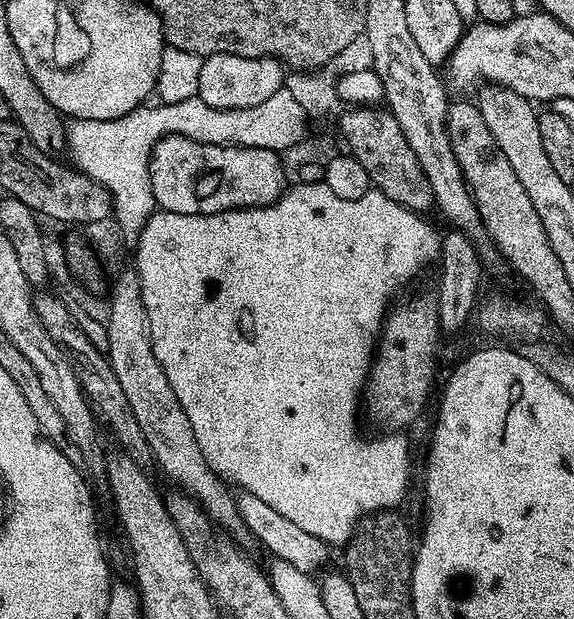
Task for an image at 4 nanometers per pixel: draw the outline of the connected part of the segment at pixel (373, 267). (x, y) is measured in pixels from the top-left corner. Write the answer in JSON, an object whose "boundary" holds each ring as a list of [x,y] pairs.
{"boundary":[[[322,183],[317,185],[296,184],[294,187],[288,188],[278,201],[273,202],[272,205],[263,205],[259,209],[230,209],[224,213],[202,213],[201,215],[177,215],[176,213],[156,211],[145,223],[138,243],[133,247],[133,253],[135,253],[133,268],[138,273],[141,283],[141,295],[143,296],[143,306],[147,312],[153,351],[157,355],[157,363],[161,363],[161,371],[165,371],[165,379],[169,379],[169,387],[173,387],[173,395],[177,395],[177,403],[181,403],[181,407],[189,419],[189,427],[193,427],[193,435],[197,435],[197,447],[201,447],[201,455],[205,455],[211,470],[230,482],[232,486],[234,486],[233,484],[240,485],[238,488],[242,492],[257,495],[257,499],[261,499],[261,503],[269,503],[269,507],[273,507],[273,511],[285,515],[285,519],[297,523],[297,527],[309,531],[309,535],[317,535],[317,539],[321,539],[328,547],[345,546],[355,531],[356,525],[363,517],[376,510],[394,510],[398,506],[398,501],[407,493],[407,480],[411,477],[411,451],[413,451],[408,438],[402,432],[391,431],[386,435],[379,435],[383,437],[371,437],[366,441],[365,438],[359,437],[358,431],[355,430],[355,416],[358,413],[360,416],[361,398],[364,396],[367,379],[371,372],[371,362],[377,352],[377,342],[383,328],[385,310],[388,308],[387,293],[401,288],[418,269],[425,268],[431,260],[434,262],[440,256],[440,234],[435,234],[431,230],[430,223],[422,221],[421,218],[423,217],[418,212],[405,208],[401,203],[394,202],[393,199],[387,198],[386,195],[378,191],[366,193],[361,195],[361,199],[350,201],[349,199],[337,199],[337,195],[333,195],[333,191],[329,191],[329,187]]]}

